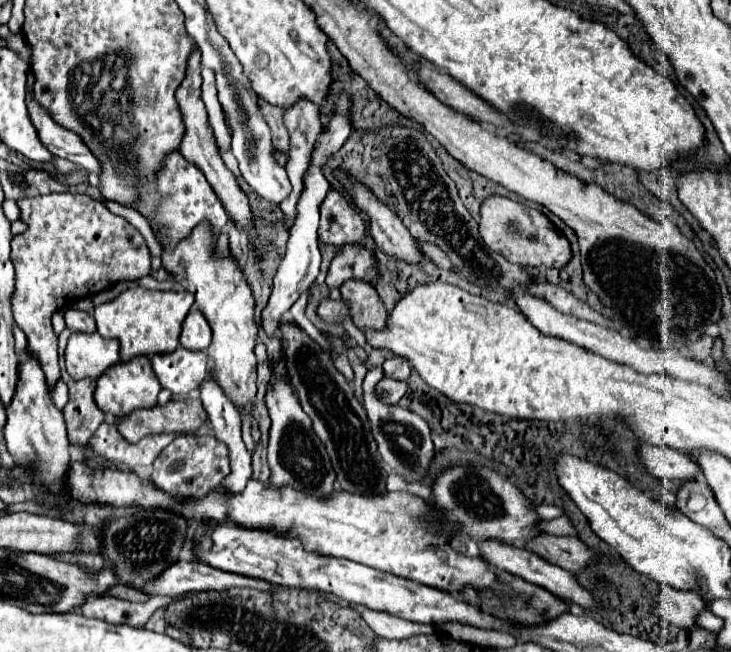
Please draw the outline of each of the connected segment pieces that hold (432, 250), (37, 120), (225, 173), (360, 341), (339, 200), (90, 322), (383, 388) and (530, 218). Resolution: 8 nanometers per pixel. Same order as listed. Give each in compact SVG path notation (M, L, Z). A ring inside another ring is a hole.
M418 243L420 245L420 251L424 253L424 255L428 255L436 265L440 265L442 269L454 269L452 265L450 265L450 261L446 261L446 255L436 247L436 245L422 245L422 243Z
M28 97L26 103L28 103L30 119L38 131L38 137L52 155L64 157L74 165L84 167L86 171L94 171L98 175L102 173L100 161L92 155L92 151L86 147L82 137L78 137L78 133L70 133L68 129L54 125L54 121L50 121L50 115L44 109L38 109L38 103L34 101L34 97Z
M198 47L192 49L190 57L188 57L188 63L186 63L186 79L180 83L180 87L176 89L176 101L178 101L178 107L180 107L180 113L182 113L182 121L184 121L184 127L186 127L186 133L182 137L182 143L180 143L180 153L194 165L198 165L202 169L202 173L206 175L208 183L212 185L214 193L218 195L218 199L222 201L230 221L242 229L246 235L252 233L254 229L254 215L250 211L250 205L248 205L248 197L246 193L240 189L238 181L234 179L234 175L226 169L222 157L220 157L220 151L218 151L218 145L216 145L216 137L214 137L214 131L212 127L208 125L208 115L206 115L206 107L204 107L204 101L202 101L202 91L200 91L200 85L202 85L202 75L200 75L200 53L198 53Z
M348 315L343 322L344 329L348 332L350 338L352 338L360 347L369 350L365 335L359 330L353 323L351 317Z
M330 187L326 199L320 205L318 237L322 243L336 247L360 243L366 237L366 223L346 201L346 197L334 187Z
M68 309L64 319L66 319L66 327L72 331L82 331L82 333L94 333L96 331L96 321L88 311Z
M384 377L378 383L378 395L382 397L384 403L398 405L398 401L402 399L402 395L406 393L406 387L408 387L408 383L404 383L404 381L394 381L394 379L386 379Z
M490 195L480 205L480 235L492 251L522 267L562 269L572 255L568 239L558 229L554 229L554 223L544 213L516 203L504 195Z

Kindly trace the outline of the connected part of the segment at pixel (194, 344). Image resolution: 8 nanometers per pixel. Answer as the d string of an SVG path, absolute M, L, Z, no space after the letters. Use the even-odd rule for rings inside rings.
M192 309L184 319L180 345L192 351L204 351L210 345L210 341L212 341L212 331L204 313L198 309Z

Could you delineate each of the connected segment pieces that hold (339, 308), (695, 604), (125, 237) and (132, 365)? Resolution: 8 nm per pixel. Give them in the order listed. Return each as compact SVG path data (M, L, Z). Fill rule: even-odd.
M322 299L320 307L318 307L318 315L324 319L324 321L336 321L336 323L342 323L342 317L348 313L348 305L344 301L340 303L334 303L332 299Z
M660 587L656 615L668 619L672 625L680 629L694 629L698 627L696 617L704 609L708 609L708 603L696 593L682 593L678 589Z
M70 191L50 193L22 199L18 207L20 219L28 229L12 239L12 263L16 267L12 313L16 325L26 333L28 353L40 363L46 385L52 391L60 381L58 337L52 331L52 313L76 299L110 291L120 281L138 281L150 275L150 251L134 225L110 213L102 201L88 195ZM102 271L104 283L100 279Z
M134 357L132 361L118 363L118 365L106 369L102 373L102 377L98 379L98 385L96 385L94 401L104 413L112 413L116 417L126 417L126 415L130 415L136 409L154 407L156 401L158 401L160 389L162 387L158 383L158 377L152 371L150 359L148 357Z

